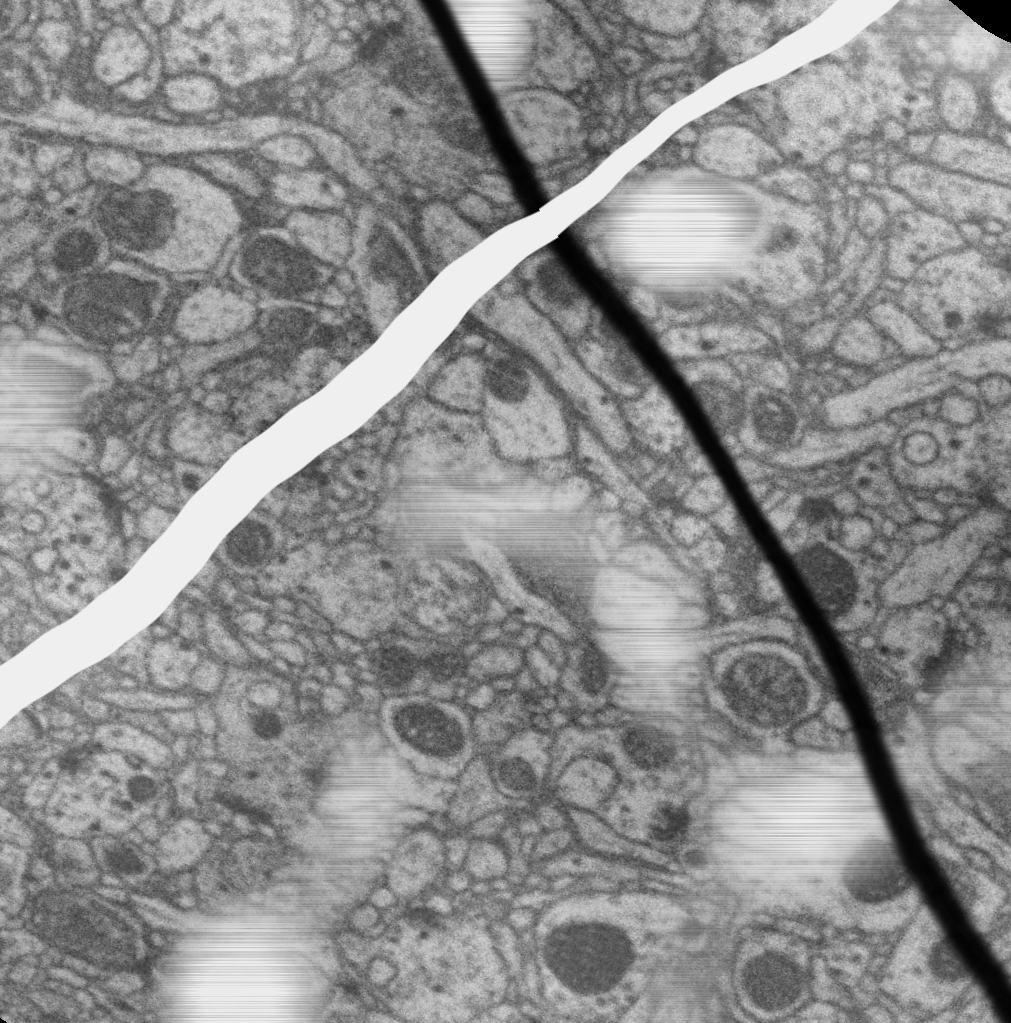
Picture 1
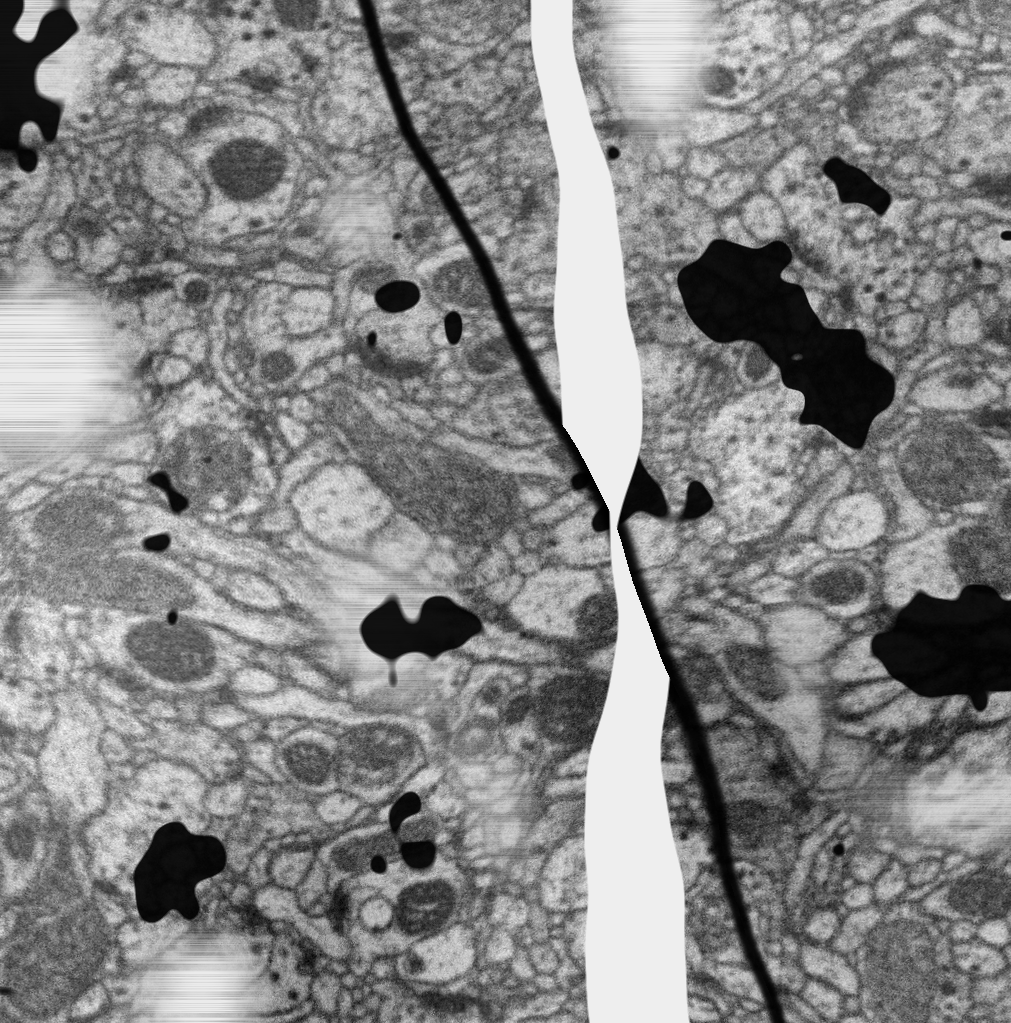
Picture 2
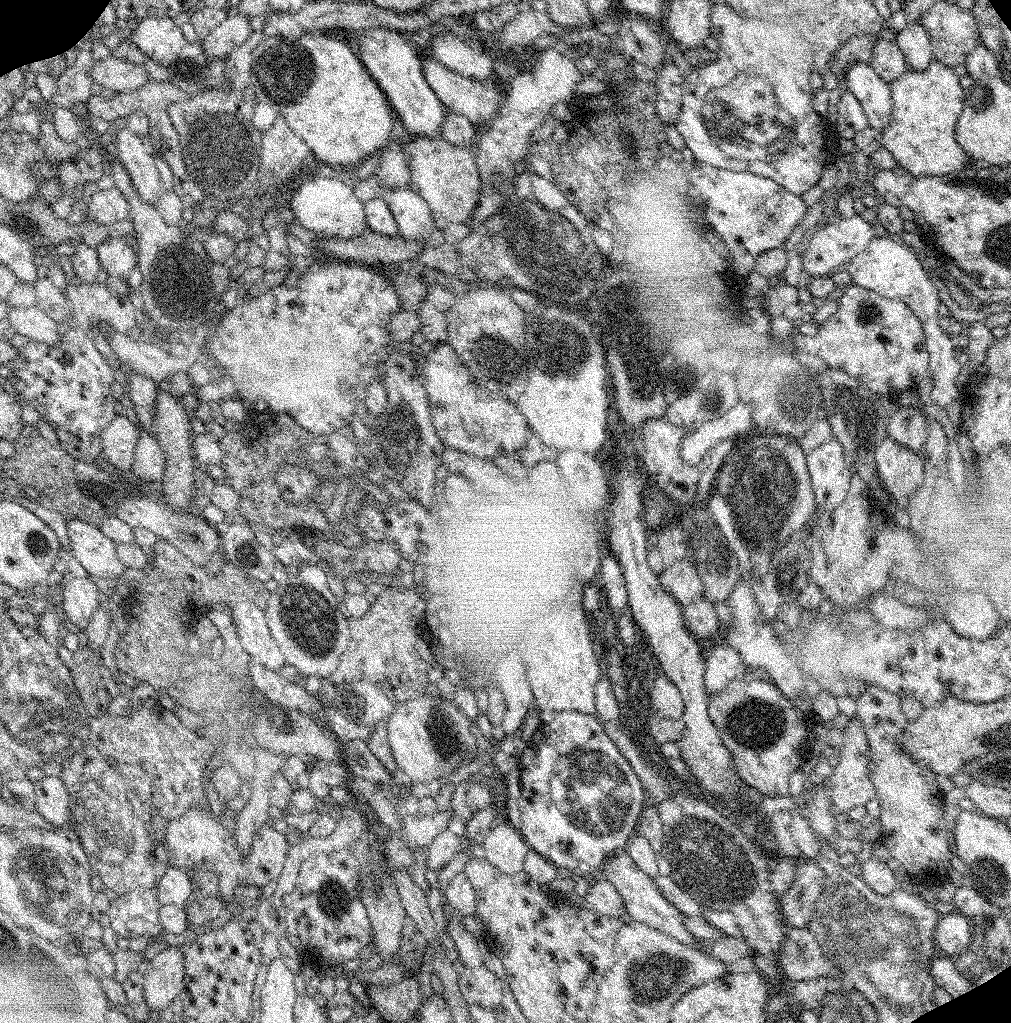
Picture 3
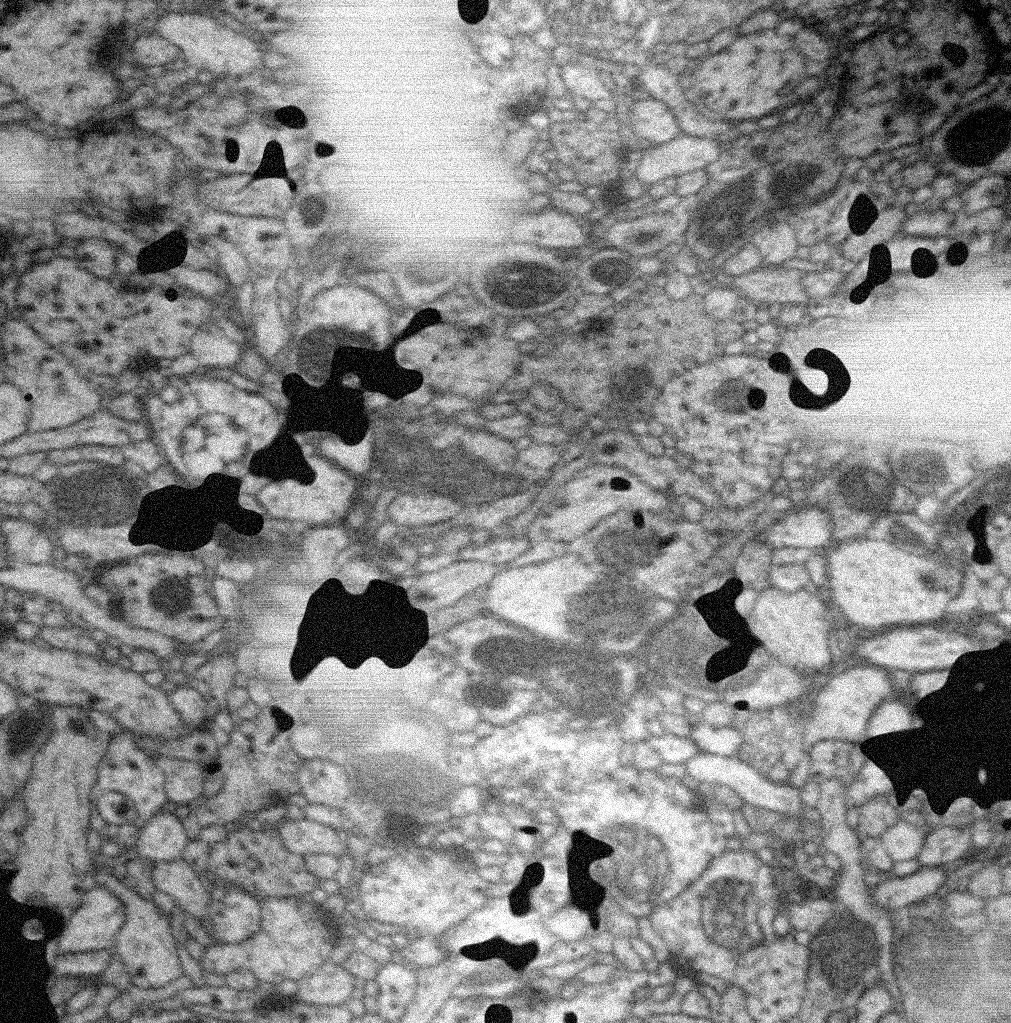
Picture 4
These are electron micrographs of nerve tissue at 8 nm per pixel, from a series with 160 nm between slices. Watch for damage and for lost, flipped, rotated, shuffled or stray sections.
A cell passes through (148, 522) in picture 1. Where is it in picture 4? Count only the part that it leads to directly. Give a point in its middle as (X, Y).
(904, 255)

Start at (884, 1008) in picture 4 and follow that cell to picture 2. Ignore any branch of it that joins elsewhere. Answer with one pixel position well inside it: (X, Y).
(830, 1004)

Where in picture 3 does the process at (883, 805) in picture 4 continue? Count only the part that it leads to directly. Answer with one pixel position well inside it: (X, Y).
(567, 9)

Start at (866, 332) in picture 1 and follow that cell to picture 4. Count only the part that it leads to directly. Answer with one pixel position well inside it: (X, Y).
(307, 837)

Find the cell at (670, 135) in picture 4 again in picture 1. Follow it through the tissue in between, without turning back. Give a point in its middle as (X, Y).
(181, 846)

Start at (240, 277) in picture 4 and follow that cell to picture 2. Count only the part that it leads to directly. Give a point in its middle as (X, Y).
(216, 324)

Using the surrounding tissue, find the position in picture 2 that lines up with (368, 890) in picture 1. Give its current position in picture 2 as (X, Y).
(439, 139)

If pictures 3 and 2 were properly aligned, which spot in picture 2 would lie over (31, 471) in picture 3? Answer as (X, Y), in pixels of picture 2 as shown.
(793, 124)

